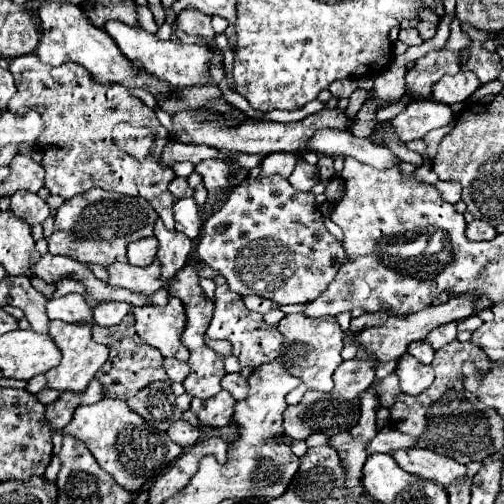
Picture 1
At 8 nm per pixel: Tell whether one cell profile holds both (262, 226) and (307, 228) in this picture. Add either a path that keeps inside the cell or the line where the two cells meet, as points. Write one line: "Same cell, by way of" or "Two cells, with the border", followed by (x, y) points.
Same cell, by way of (285, 223)

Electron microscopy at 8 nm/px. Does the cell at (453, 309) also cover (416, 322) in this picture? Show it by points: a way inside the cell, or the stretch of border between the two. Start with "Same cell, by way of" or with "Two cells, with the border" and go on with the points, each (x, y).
Same cell, by way of (434, 317)

